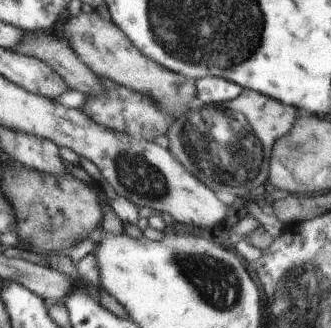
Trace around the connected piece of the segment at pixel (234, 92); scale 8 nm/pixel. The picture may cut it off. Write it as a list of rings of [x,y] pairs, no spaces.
[[[204,77],[195,81],[195,97],[198,104],[226,103],[240,95],[242,89],[222,77]]]

